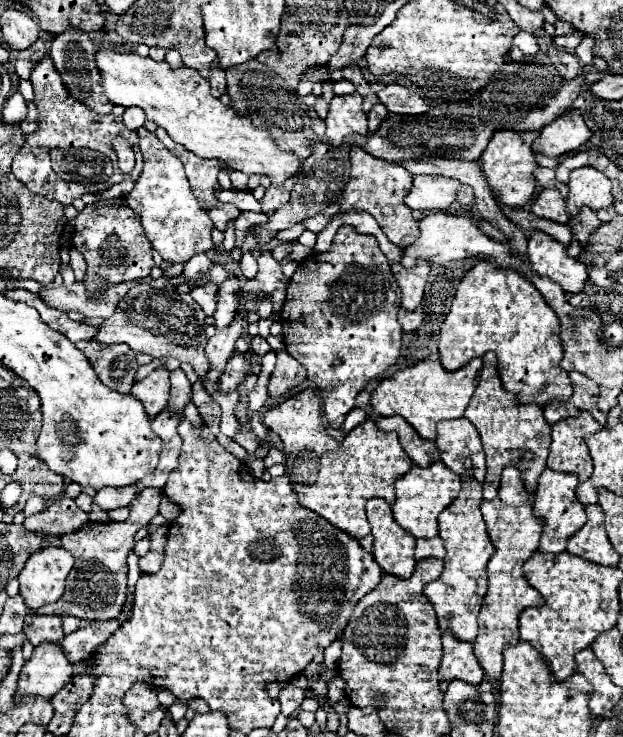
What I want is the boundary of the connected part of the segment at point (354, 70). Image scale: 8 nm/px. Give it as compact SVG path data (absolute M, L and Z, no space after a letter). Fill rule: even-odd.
M347 66L342 69L342 74L345 80L352 82L355 86L367 87L367 81L358 66Z

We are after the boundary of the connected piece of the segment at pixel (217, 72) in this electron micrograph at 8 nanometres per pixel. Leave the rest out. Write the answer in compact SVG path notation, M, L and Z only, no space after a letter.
M212 64L210 68L210 88L212 94L216 98L220 98L222 94L226 94L226 78L224 78L224 70L218 64Z

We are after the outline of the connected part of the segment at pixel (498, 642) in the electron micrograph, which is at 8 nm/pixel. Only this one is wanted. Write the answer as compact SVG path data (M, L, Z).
M508 466L502 474L498 496L490 502L482 502L482 516L486 522L488 536L496 548L488 562L488 592L484 596L482 610L478 614L478 636L474 642L474 656L482 666L484 674L492 680L500 680L502 674L502 650L506 644L518 644L518 616L530 606L542 606L544 598L526 582L522 564L538 548L542 534L542 520L532 514L534 496L524 490L520 472L516 466Z

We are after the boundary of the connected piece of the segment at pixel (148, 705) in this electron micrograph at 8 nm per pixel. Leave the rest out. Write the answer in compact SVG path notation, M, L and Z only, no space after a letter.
M136 682L128 694L124 696L124 704L128 708L138 708L138 710L144 710L144 712L152 712L156 708L162 708L166 716L170 716L168 708L164 708L160 702L158 702L158 690L152 688L150 684L142 684L142 682Z

